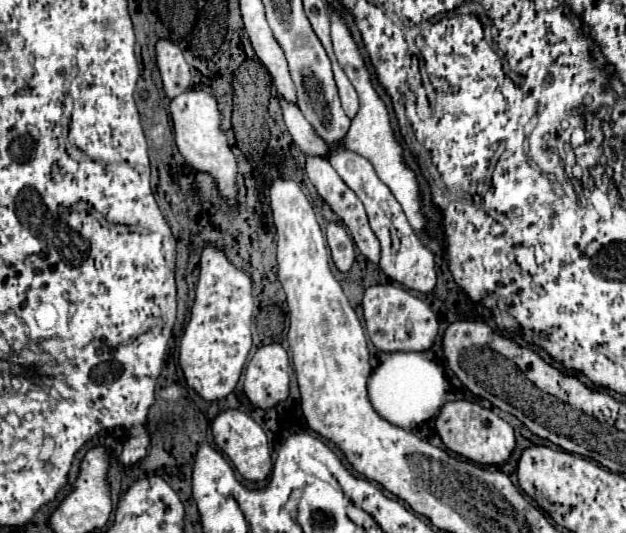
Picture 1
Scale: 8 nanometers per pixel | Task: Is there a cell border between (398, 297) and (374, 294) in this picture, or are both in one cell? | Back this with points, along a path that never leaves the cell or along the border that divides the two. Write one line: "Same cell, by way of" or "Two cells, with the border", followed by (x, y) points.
Same cell, by way of (374, 291)

